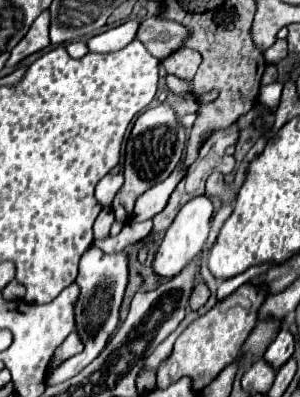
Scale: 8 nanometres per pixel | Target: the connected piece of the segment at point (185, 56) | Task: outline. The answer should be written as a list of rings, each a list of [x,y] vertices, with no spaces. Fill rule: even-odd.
[[[181,48],[169,58],[165,58],[161,63],[165,66],[167,74],[175,74],[177,78],[190,81],[197,72],[202,61],[202,56],[197,50],[191,48]]]

